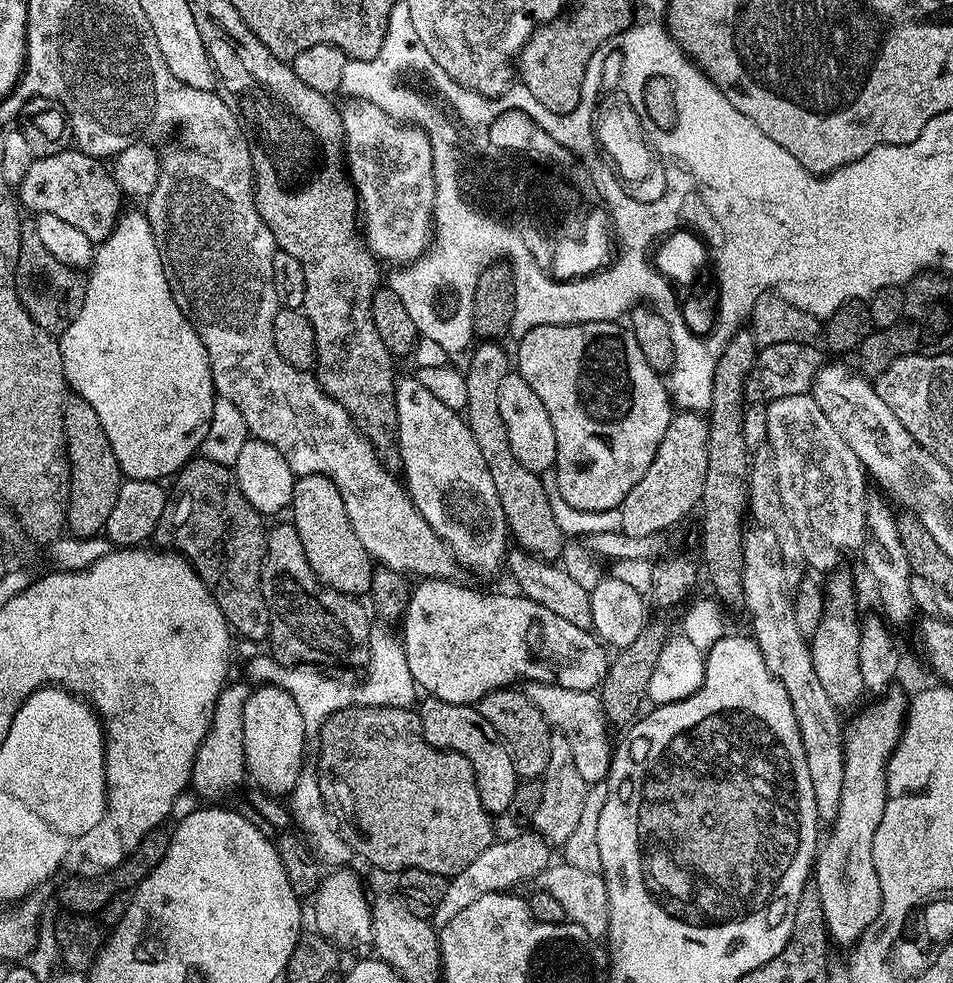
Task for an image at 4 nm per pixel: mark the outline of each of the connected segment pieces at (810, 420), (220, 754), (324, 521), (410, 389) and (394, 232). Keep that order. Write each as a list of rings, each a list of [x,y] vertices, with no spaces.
[[[790,394],[786,398],[767,401],[767,447],[772,449],[774,470],[778,474],[778,494],[782,494],[782,506],[798,534],[798,546],[802,546],[804,563],[816,572],[832,574],[841,566],[844,555],[855,548],[863,549],[868,540],[866,526],[866,469],[860,464],[854,451],[843,441],[842,435],[830,424],[826,414],[819,409],[810,394]]]
[[[225,683],[212,710],[212,725],[206,738],[200,744],[192,763],[191,787],[201,797],[228,796],[243,780],[246,780],[244,766],[244,711],[253,689],[247,683]]]
[[[310,474],[299,477],[292,485],[292,503],[290,505],[290,523],[298,530],[298,538],[302,538],[302,546],[306,550],[306,558],[310,568],[314,570],[317,580],[326,588],[345,592],[347,596],[363,597],[371,593],[374,561],[369,556],[366,546],[362,546],[358,534],[354,534],[354,526],[350,526],[350,514],[346,514],[346,502],[342,502],[342,494],[338,494],[338,486],[330,482],[330,478]]]
[[[415,375],[403,376],[397,379],[395,395],[398,460],[404,463],[403,483],[418,514],[426,518],[457,561],[480,576],[492,576],[499,568],[505,567],[510,551],[510,529],[498,496],[498,486],[494,486],[494,478],[490,476],[490,466],[486,466],[486,458],[478,442],[474,442],[474,434],[470,434],[467,419],[450,410],[450,406],[438,402],[438,398],[434,398]]]
[[[353,99],[348,102],[348,105],[343,105],[340,117],[342,118],[342,126],[344,127],[344,151],[346,153],[346,171],[356,189],[358,197],[358,212],[364,220],[368,223],[368,236],[366,235],[366,247],[377,261],[385,262],[389,260],[390,263],[396,264],[392,266],[407,266],[419,259],[424,253],[426,253],[433,241],[434,225],[432,222],[433,213],[436,210],[436,202],[438,199],[438,193],[436,190],[436,179],[434,178],[434,154],[432,153],[432,147],[430,146],[430,138],[427,132],[423,128],[402,120],[396,119],[396,117],[386,114],[386,110],[382,110],[378,106],[374,106],[370,102],[365,100]]]

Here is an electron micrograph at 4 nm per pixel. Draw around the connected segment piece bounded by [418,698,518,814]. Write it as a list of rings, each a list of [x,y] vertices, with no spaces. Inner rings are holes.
[[[435,698],[421,699],[418,715],[422,722],[422,734],[426,742],[430,742],[430,746],[462,754],[468,759],[470,766],[474,766],[478,798],[482,798],[484,809],[493,814],[507,813],[518,783],[516,767],[507,745],[486,718],[473,705],[451,704]]]

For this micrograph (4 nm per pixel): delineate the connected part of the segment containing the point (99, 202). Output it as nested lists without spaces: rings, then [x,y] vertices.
[[[72,146],[58,154],[35,157],[30,170],[26,170],[26,178],[22,178],[18,186],[18,200],[32,214],[55,214],[70,222],[70,226],[78,226],[78,230],[94,242],[105,240],[122,215],[122,193],[109,165]]]

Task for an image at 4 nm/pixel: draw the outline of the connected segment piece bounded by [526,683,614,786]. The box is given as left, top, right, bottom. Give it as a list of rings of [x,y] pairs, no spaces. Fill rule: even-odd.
[[[533,684],[526,688],[526,697],[540,711],[557,733],[564,735],[563,743],[570,750],[578,774],[589,786],[599,784],[612,766],[613,745],[608,745],[609,721],[604,714],[604,703],[595,691],[566,690],[557,684]]]

